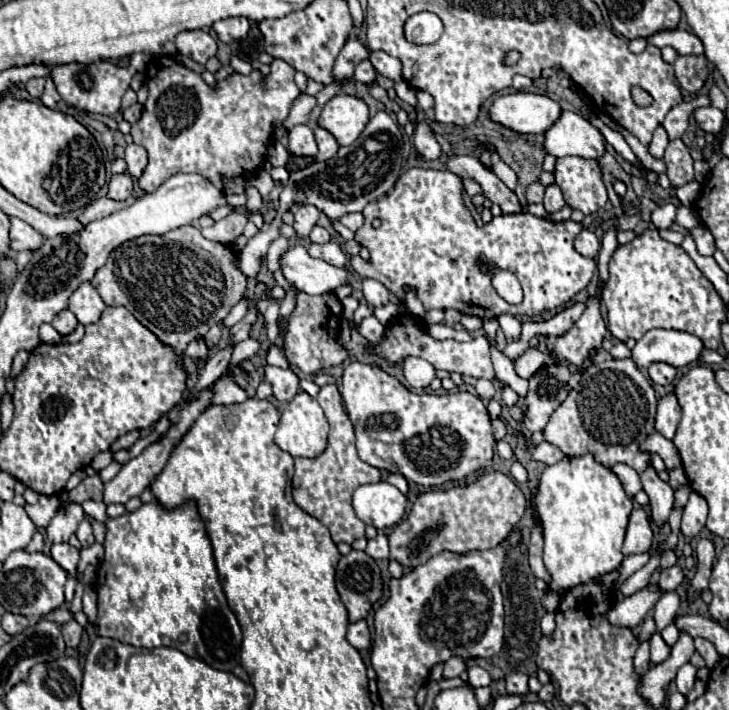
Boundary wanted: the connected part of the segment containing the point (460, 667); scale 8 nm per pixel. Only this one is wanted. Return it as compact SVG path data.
M457 658L447 660L447 662L443 664L443 678L445 678L445 680L447 680L447 678L455 678L455 676L459 676L465 668L467 668L467 666L465 666L465 660L457 660Z

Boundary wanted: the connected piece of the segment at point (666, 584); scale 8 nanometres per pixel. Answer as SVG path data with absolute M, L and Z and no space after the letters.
M675 564L675 566L671 566L671 568L667 568L667 570L663 570L661 574L659 574L659 586L663 588L663 590L675 590L681 582L683 582L683 570L681 570L681 566L679 564Z

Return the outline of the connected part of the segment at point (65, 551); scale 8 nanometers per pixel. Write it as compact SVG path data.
M53 544L49 550L49 556L69 574L75 574L77 562L79 562L79 550L75 550L69 544Z

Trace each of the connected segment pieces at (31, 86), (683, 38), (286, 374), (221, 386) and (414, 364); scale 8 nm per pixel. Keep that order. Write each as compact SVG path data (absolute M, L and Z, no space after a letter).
M33 78L25 84L25 90L31 94L31 98L39 100L43 94L43 86L45 86L45 78Z
M663 30L647 38L649 44L663 48L663 46L673 46L679 54L703 54L703 42L687 30Z
M265 366L263 368L263 380L267 384L271 384L273 396L281 402L289 402L299 390L299 378L293 370L283 370L277 366Z
M223 376L215 384L215 394L213 394L213 404L233 404L233 402L245 402L247 394L243 388L237 388L229 376Z
M407 356L405 358L405 378L413 388L427 388L429 382L435 378L435 368L421 358Z

